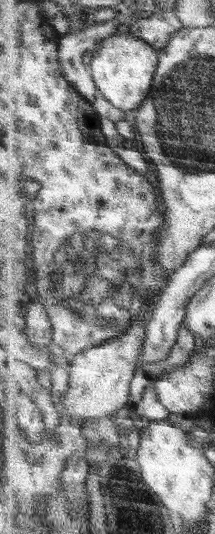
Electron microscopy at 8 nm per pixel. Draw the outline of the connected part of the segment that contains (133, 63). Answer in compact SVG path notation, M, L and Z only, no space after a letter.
M113 34L99 42L93 54L89 67L93 71L99 93L123 111L137 112L150 96L151 89L154 89L161 61L159 49L135 34Z

